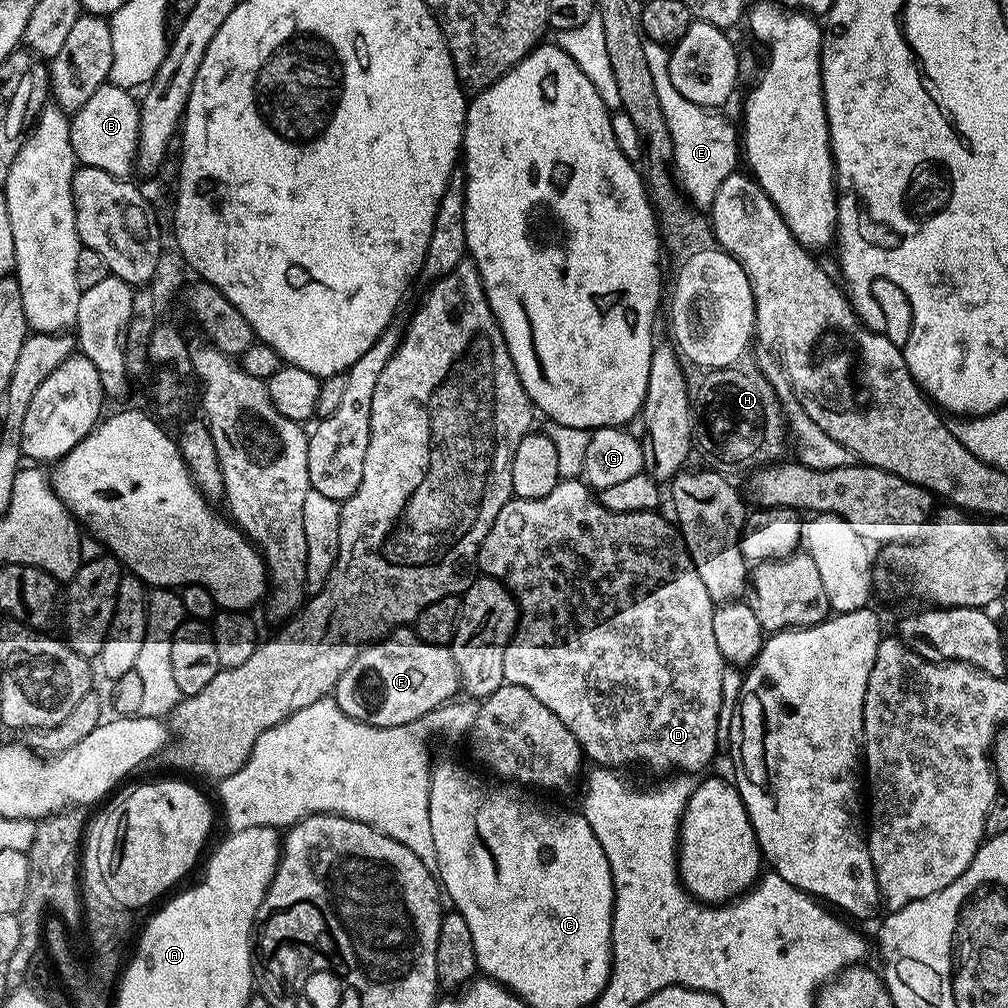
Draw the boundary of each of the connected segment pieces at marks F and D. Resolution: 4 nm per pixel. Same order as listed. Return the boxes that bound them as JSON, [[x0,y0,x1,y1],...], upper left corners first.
[[334,630,461,728],[476,478,726,774]]

